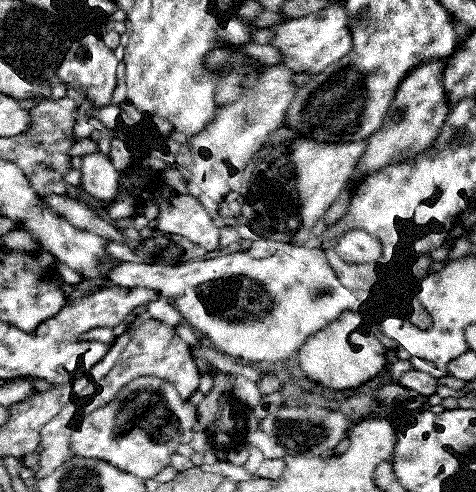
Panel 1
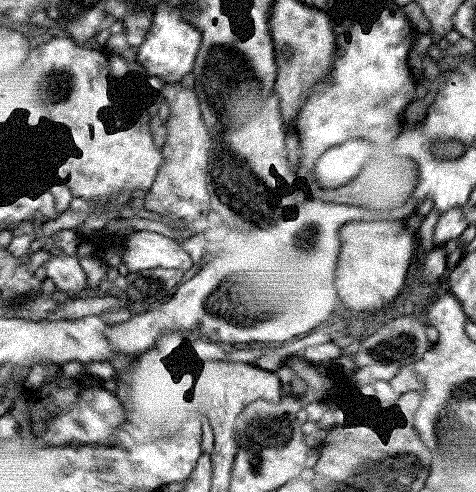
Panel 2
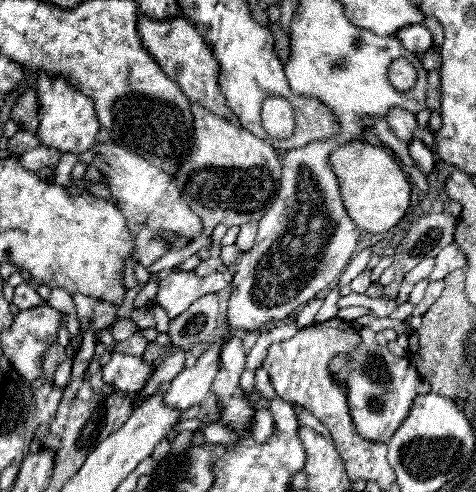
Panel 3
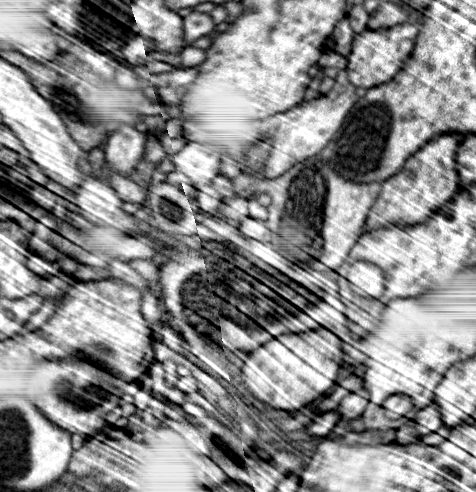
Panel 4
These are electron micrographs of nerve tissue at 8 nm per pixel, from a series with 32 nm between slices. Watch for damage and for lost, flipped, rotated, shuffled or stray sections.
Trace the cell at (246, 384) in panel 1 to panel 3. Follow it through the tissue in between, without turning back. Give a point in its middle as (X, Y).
(361, 283)

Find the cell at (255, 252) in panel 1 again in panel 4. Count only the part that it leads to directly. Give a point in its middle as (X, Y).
(251, 228)

